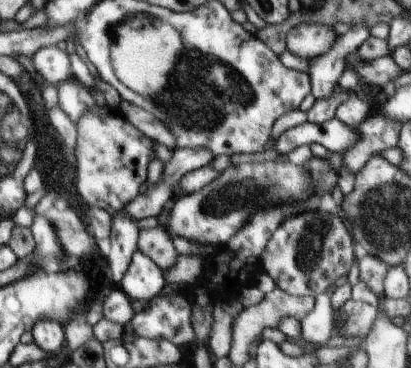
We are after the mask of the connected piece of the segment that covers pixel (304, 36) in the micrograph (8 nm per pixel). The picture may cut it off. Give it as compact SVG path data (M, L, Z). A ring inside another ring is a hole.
M301 23L287 33L286 48L298 57L314 59L325 54L338 39L332 26Z

